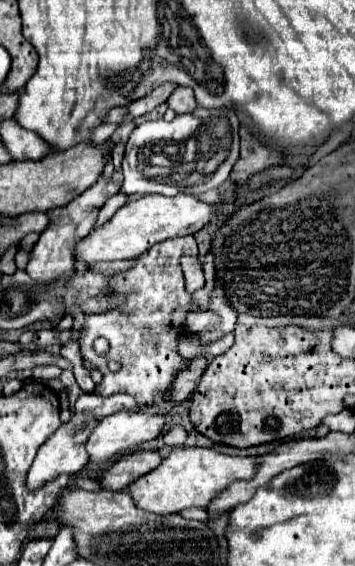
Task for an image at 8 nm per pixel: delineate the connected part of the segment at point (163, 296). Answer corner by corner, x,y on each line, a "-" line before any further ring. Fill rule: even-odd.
178,236
178,238
170,238
166,242
158,242
154,244
146,254
142,254
136,262
134,268
126,270
126,272
118,272
114,278
110,278
110,286
118,292
126,294
126,304
110,310
108,314
90,314
86,316
86,326
84,326
84,334
82,334
82,358
92,362
102,374
104,374
104,382
100,382
96,386
96,394
100,396
112,396
112,394
130,394
136,398
136,402
140,406
152,406
152,396
158,392
166,392
172,388
172,382
178,374
178,370
184,368
184,360
176,354
176,344
178,344
178,332
180,328
184,328
184,320
188,316
190,310
190,294
184,288
184,274
180,268
180,256
198,256
198,248
196,248
196,240
194,236
-
96,338
106,338
110,342
110,350
104,356
98,356
92,348
-
114,360
120,364
118,372
108,370
108,362

